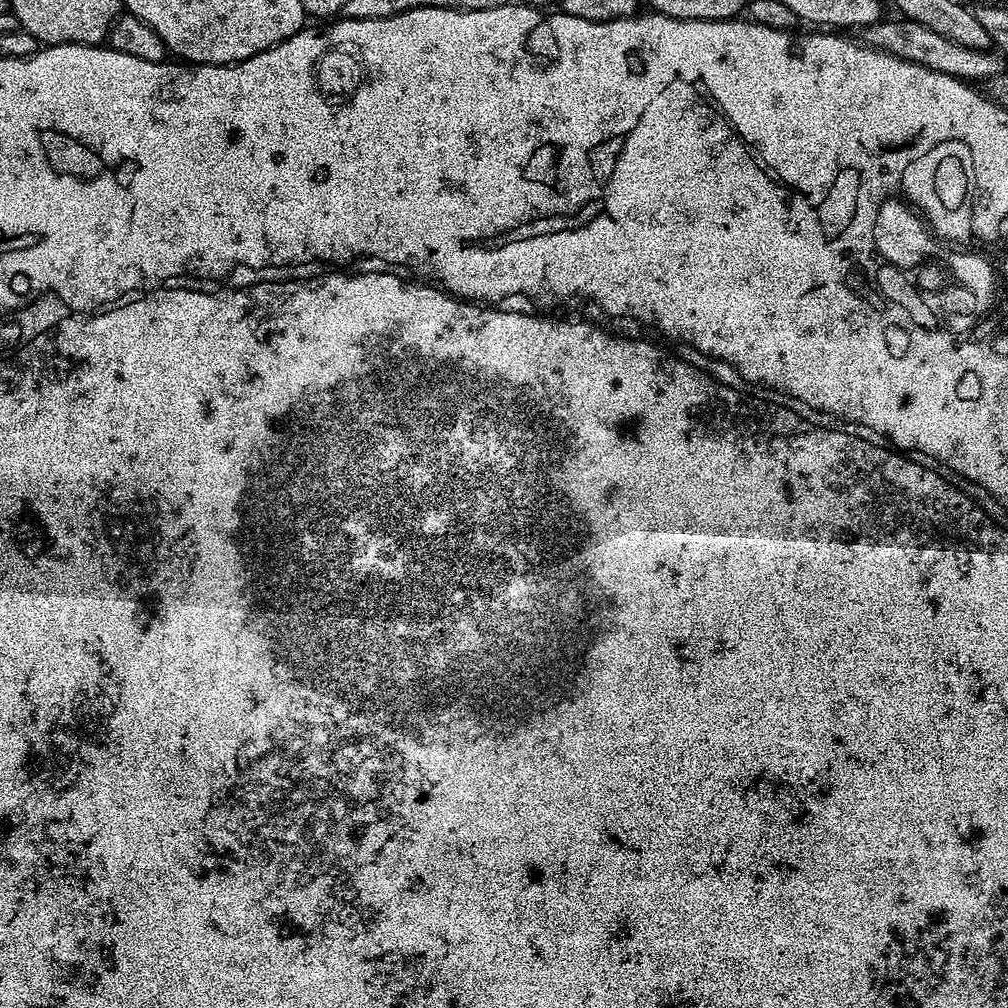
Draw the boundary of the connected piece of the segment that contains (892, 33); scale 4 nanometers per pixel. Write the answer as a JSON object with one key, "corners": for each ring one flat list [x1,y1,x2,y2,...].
{"corners":[[905,18,888,19,883,19,870,27,861,29,861,41,867,44,869,48,894,54,895,57,900,57,904,61,924,65,928,69,934,69,935,72,950,74,966,82,983,82,1005,71,1005,59,994,50,970,49,952,42,944,35,937,34,934,30,930,30,916,21]]}

